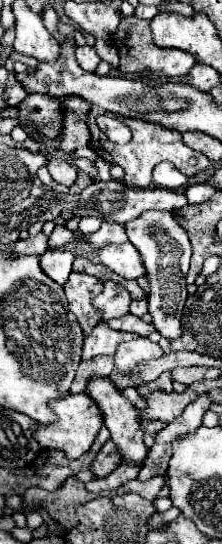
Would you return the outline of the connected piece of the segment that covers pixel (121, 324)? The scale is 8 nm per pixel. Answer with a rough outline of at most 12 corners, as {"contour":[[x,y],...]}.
{"contour":[[127,313],[109,321],[115,331],[129,331],[147,337],[153,325],[143,323],[139,317]]}

